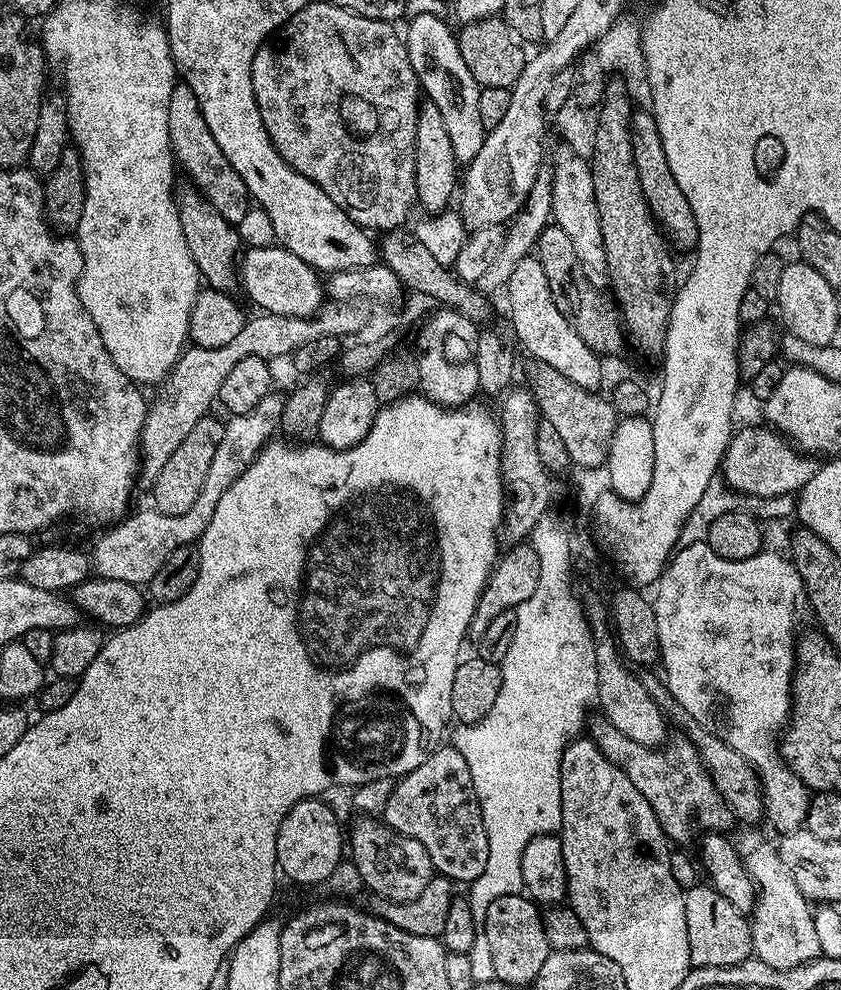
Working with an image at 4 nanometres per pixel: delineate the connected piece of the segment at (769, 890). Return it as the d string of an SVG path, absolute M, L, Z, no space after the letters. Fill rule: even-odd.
M744 832L734 840L734 847L740 856L740 861L752 875L752 881L756 883L755 907L750 913L752 951L755 959L766 962L766 966L774 966L774 970L790 970L797 968L799 964L808 964L812 960L821 959L818 933L814 930L813 905L799 892L791 872L779 857L777 845L772 840L768 841L760 832Z

